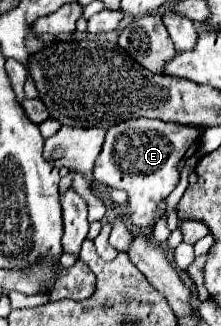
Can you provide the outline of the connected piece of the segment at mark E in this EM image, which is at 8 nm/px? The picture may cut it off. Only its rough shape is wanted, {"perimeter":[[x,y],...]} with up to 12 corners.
{"perimeter":[[130,119],[106,131],[94,177],[152,227],[200,135]]}

